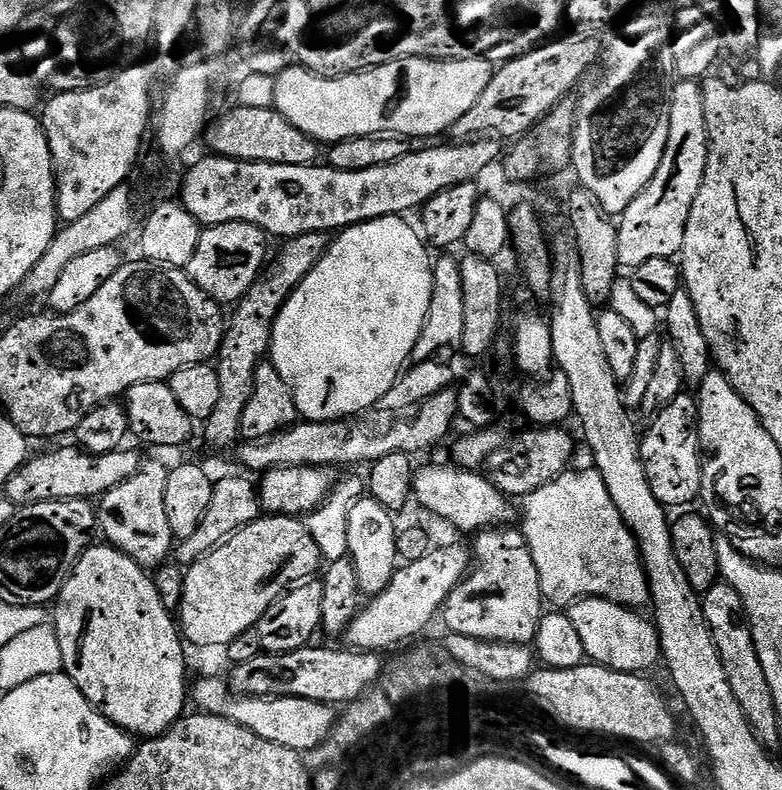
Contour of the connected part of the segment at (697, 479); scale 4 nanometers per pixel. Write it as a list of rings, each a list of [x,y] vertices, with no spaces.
[[[681,394],[661,412],[651,417],[648,429],[643,429],[640,438],[642,466],[654,490],[654,498],[665,509],[684,510],[700,500],[704,461],[700,454],[700,423],[698,422],[698,400],[695,395]]]

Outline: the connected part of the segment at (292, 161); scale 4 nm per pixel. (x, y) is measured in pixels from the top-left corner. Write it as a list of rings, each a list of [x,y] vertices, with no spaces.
[[[236,106],[234,108],[235,109],[233,110],[233,112],[226,113],[225,116],[217,122],[217,124],[215,121],[215,123],[213,123],[211,127],[207,129],[206,141],[208,140],[209,146],[212,147],[209,149],[211,149],[211,151],[215,153],[215,155],[225,156],[226,158],[230,158],[231,160],[241,160],[242,162],[258,162],[259,164],[281,164],[282,166],[306,166],[307,164],[317,163],[317,161],[321,159],[321,145],[314,138],[310,138],[306,134],[302,134],[302,130],[298,130],[298,126],[294,126],[289,120],[287,120],[284,115],[282,115],[282,113],[277,112],[275,107],[266,109],[252,109]]]

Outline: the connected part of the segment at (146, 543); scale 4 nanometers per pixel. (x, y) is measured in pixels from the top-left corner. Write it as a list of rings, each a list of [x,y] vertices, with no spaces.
[[[152,460],[141,465],[126,482],[114,486],[98,500],[98,528],[104,531],[103,539],[145,570],[155,570],[169,563],[174,552],[174,537],[170,521],[166,519],[166,478],[169,465]]]

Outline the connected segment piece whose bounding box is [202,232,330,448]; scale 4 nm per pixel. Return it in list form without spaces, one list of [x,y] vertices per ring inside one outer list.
[[[322,232],[302,234],[295,236],[293,240],[284,240],[281,243],[280,253],[276,256],[276,261],[274,261],[274,256],[271,263],[267,265],[266,274],[261,275],[248,293],[231,309],[230,319],[224,329],[224,341],[220,343],[220,350],[214,361],[214,367],[218,374],[218,406],[214,409],[214,414],[210,414],[210,418],[203,421],[202,424],[204,440],[210,447],[228,448],[232,443],[235,445],[241,439],[242,414],[246,414],[246,402],[250,402],[250,394],[254,390],[254,374],[258,370],[258,366],[265,363],[266,357],[271,353],[272,331],[276,325],[278,314],[284,303],[292,297],[292,292],[306,278],[306,274],[310,274],[310,270],[314,270],[314,266],[318,266],[318,262],[328,250],[329,243],[329,237]]]

